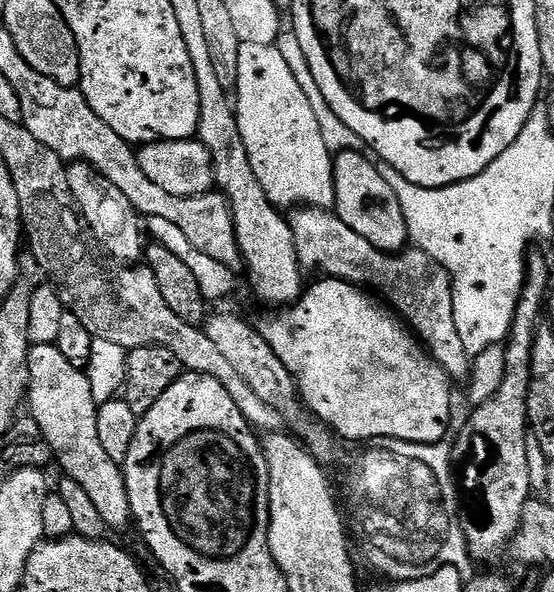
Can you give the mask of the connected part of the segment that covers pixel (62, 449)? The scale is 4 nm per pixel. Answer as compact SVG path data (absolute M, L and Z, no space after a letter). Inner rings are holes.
M55 343L29 348L27 412L38 423L51 447L55 464L64 468L63 476L74 479L74 483L90 495L90 503L94 503L109 530L124 529L133 520L130 499L121 466L106 455L106 447L102 447L102 439L98 439L97 408L85 370L71 365Z

